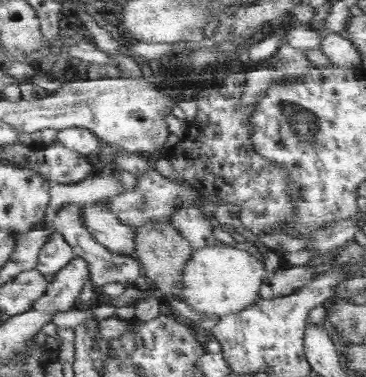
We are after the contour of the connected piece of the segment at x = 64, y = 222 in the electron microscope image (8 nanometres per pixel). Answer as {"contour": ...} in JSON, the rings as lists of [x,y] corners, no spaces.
{"contour":[[[67,202],[55,210],[55,218],[52,225],[54,231],[61,234],[65,241],[73,247],[74,255],[79,256],[89,263],[91,270],[91,283],[93,291],[97,286],[105,286],[107,283],[123,283],[126,286],[135,286],[135,281],[141,276],[138,260],[131,255],[120,255],[109,251],[95,241],[91,232],[87,229],[85,218],[82,215],[83,206],[77,202]]]}

